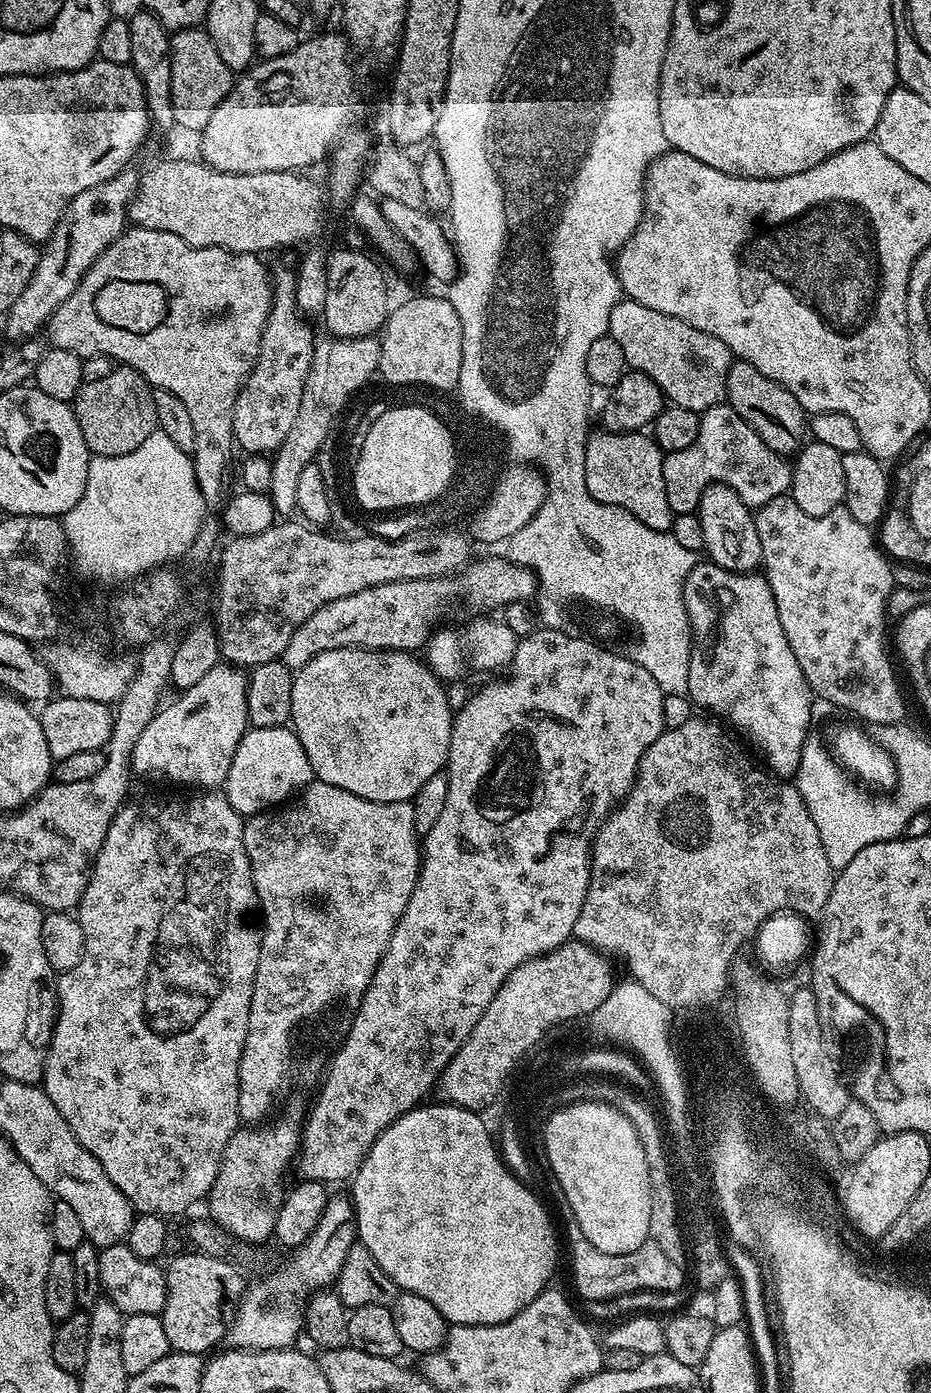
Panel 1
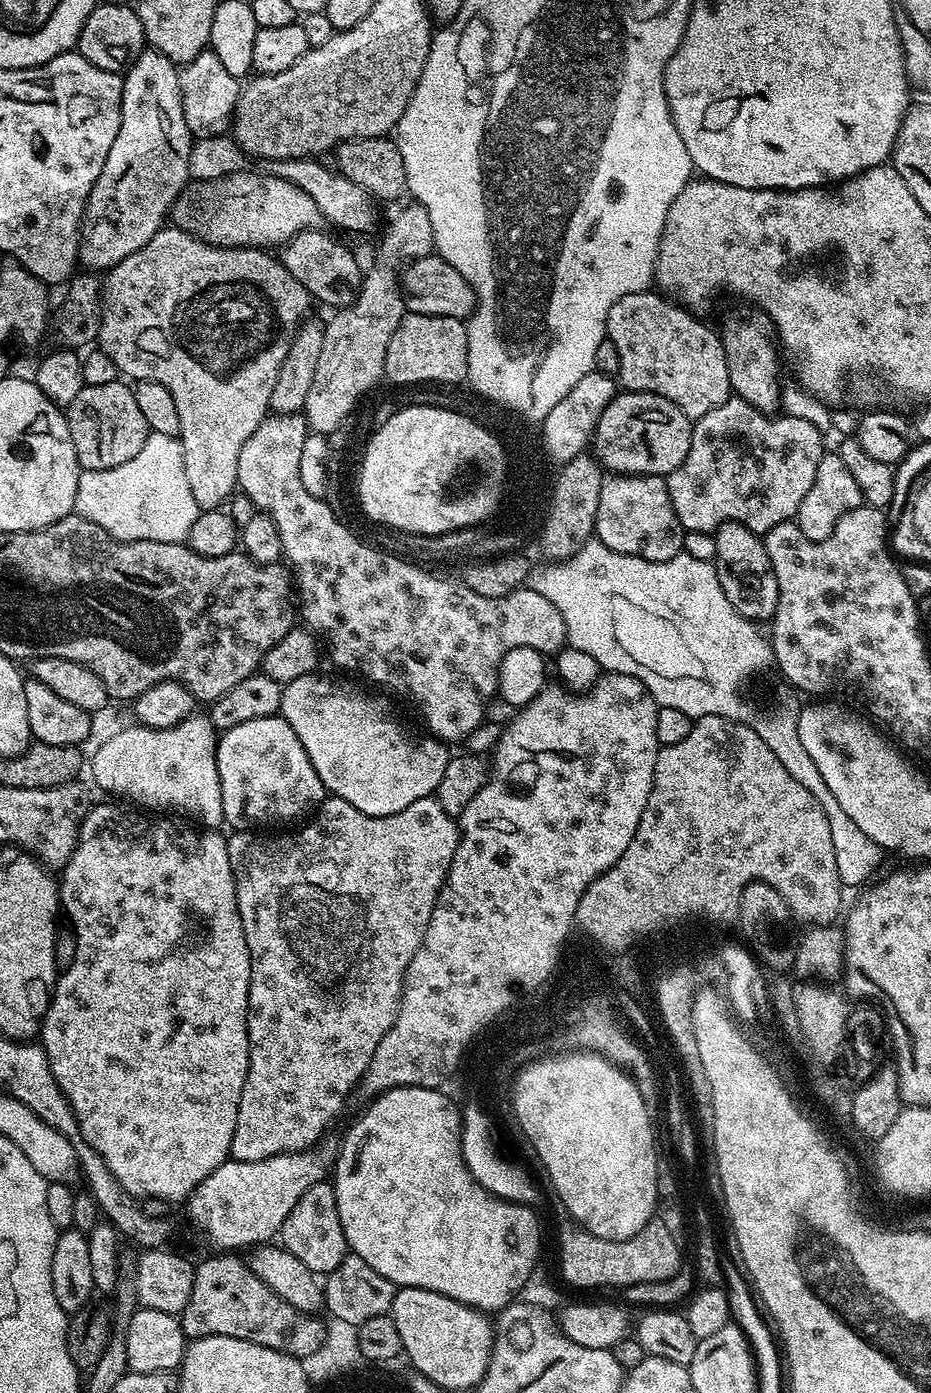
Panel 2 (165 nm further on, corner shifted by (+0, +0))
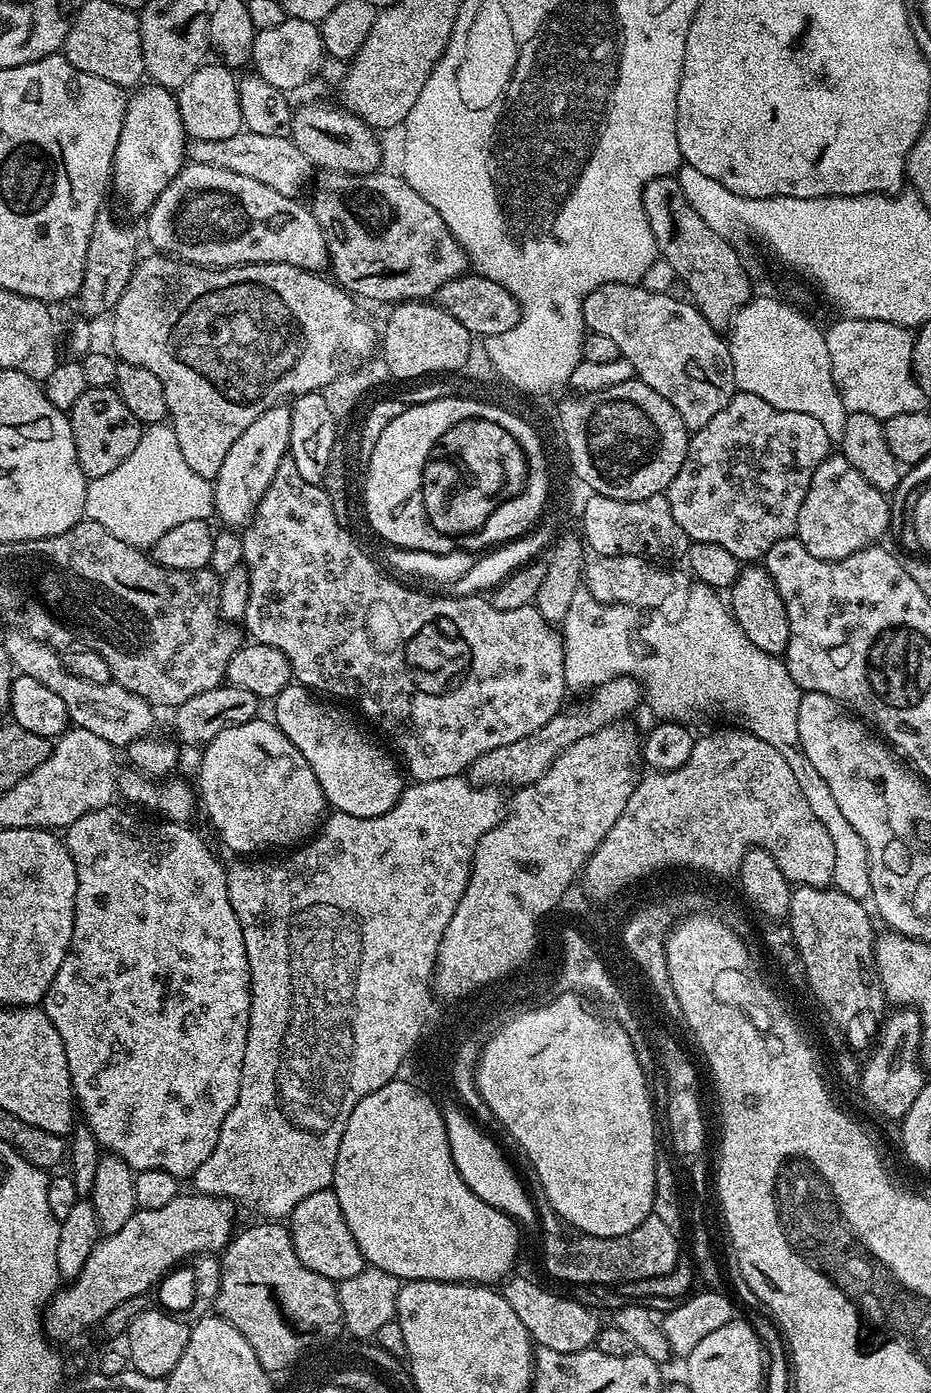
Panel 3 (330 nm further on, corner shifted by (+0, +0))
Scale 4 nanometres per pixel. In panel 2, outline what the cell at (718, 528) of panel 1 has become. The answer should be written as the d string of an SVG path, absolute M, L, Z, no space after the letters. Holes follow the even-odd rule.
M727 520L721 528L716 529L715 566L718 582L722 582L722 590L726 598L746 619L753 622L771 621L778 606L778 578L774 578L774 566L770 566L770 558L764 549L764 541L757 533L751 532L733 520Z

